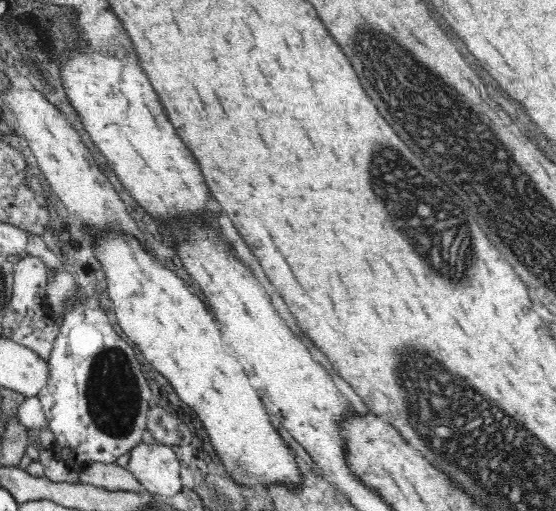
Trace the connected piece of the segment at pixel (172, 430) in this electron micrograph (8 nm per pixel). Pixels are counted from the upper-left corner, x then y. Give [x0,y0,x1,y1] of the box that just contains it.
[147,407,191,446]

